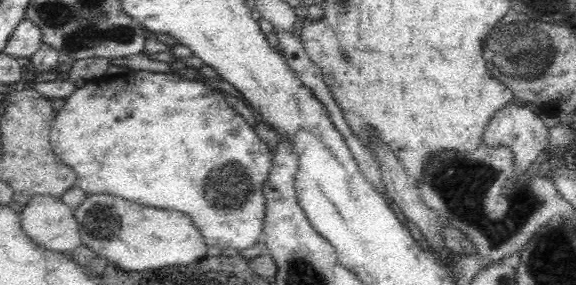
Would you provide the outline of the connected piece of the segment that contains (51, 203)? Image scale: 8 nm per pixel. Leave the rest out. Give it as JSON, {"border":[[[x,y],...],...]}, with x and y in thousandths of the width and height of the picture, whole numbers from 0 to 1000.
{"border":[[[63,684],[40,726],[35,761],[42,814],[90,884],[125,884],[144,856],[127,733],[106,698]]]}

